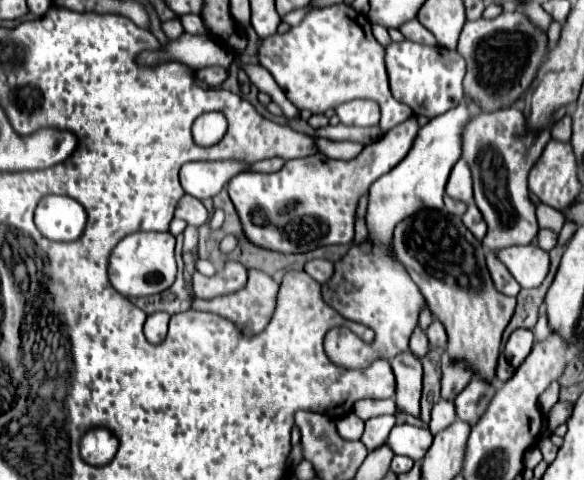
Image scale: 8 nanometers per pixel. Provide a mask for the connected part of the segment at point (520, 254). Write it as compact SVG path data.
M520 245L520 247L506 247L498 251L498 257L520 283L522 289L534 289L542 285L550 271L550 255L548 251L536 245Z

